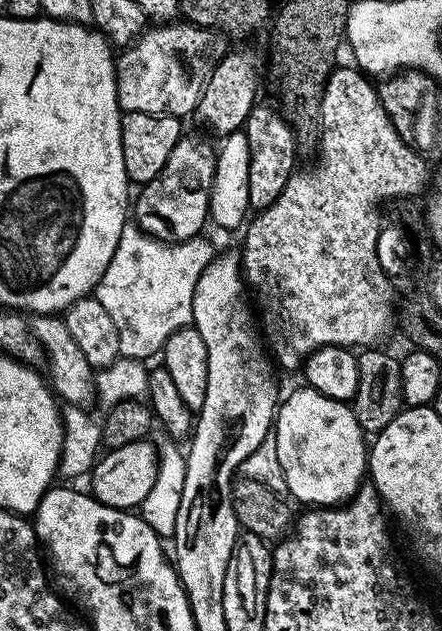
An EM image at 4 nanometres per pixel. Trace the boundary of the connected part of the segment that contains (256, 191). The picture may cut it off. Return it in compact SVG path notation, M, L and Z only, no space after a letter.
M255 104L248 116L244 131L247 134L248 152L251 156L251 163L248 166L248 200L250 201L250 210L259 212L272 204L276 204L276 196L280 196L280 192L284 192L284 184L288 184L288 180L293 176L296 169L294 158L296 159L298 154L298 144L294 141L294 133L290 123L282 115L281 109L275 107L273 110L270 106Z

